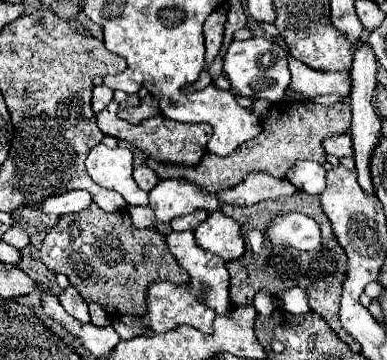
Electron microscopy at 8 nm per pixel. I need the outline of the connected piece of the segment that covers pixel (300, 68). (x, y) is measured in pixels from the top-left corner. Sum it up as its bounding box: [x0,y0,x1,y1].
[288,58,350,99]

